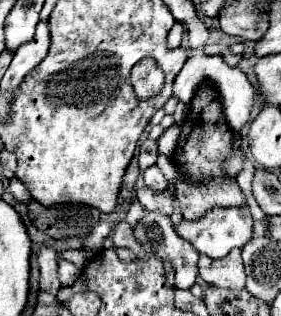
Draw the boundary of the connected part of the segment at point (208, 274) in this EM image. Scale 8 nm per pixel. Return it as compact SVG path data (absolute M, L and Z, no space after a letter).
M231 250L225 258L213 260L199 256L199 276L217 288L241 290L245 288L245 270L241 262L241 250Z

